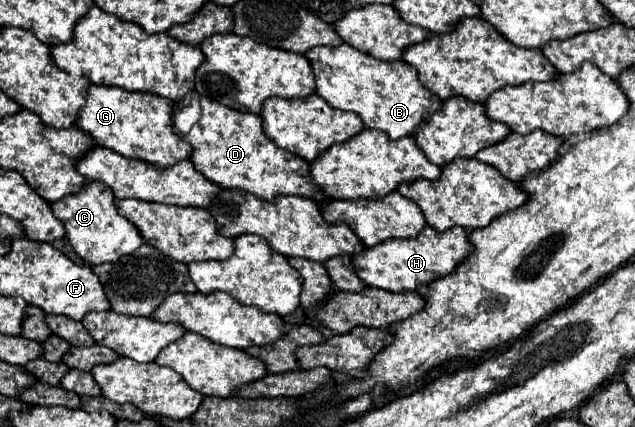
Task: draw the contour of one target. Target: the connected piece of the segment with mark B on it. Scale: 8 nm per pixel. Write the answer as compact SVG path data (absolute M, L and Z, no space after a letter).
M340 44L336 48L316 46L304 56L312 62L316 94L320 98L324 98L332 108L358 114L366 128L382 130L392 140L412 136L422 120L434 114L442 104L438 96L420 84L416 70L402 60L376 60L370 54L352 48L350 44Z

